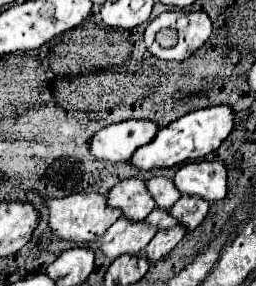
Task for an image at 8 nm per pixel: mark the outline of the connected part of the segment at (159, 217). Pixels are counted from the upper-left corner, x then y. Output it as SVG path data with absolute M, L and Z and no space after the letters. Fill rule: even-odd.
M154 208L154 210L146 216L144 222L150 224L150 226L154 226L154 228L158 228L158 230L168 230L168 228L172 228L172 226L178 224L178 220L176 220L174 216L170 216L168 210L158 210L158 208Z

